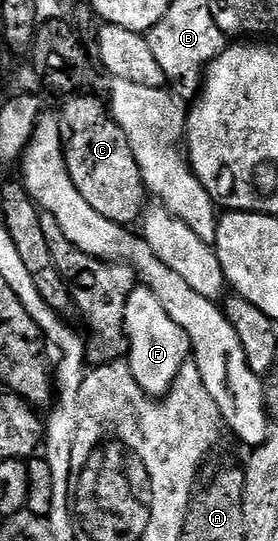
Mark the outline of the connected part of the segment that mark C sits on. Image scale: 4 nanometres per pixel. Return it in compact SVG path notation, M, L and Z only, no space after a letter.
M70 94L65 97L60 111L60 123L66 150L66 165L72 182L83 195L84 200L98 214L108 221L116 222L122 227L135 225L148 202L148 193L143 182L142 173L138 171L138 163L132 154L132 146L128 146L128 138L124 138L124 130L110 117L110 109L94 96Z

